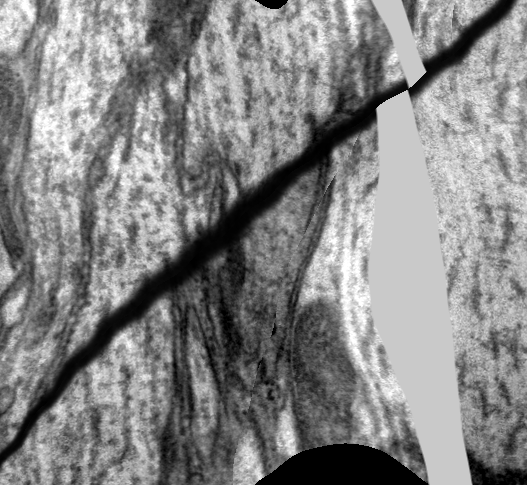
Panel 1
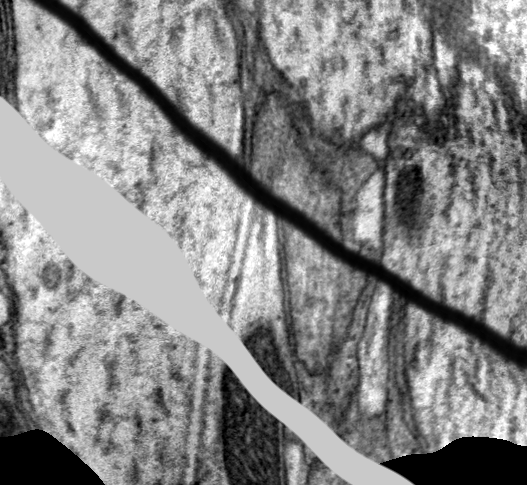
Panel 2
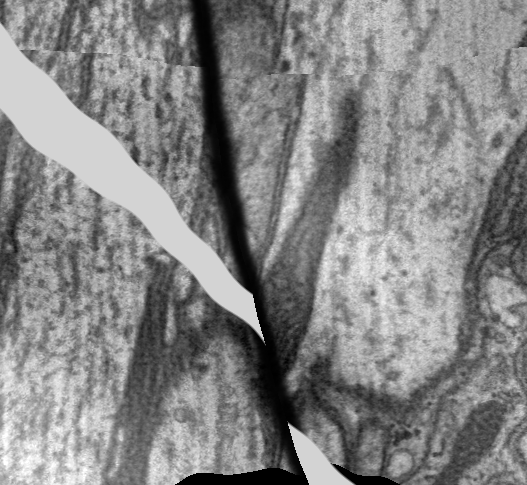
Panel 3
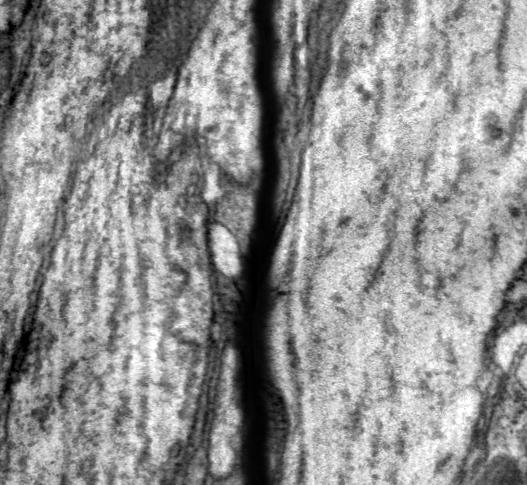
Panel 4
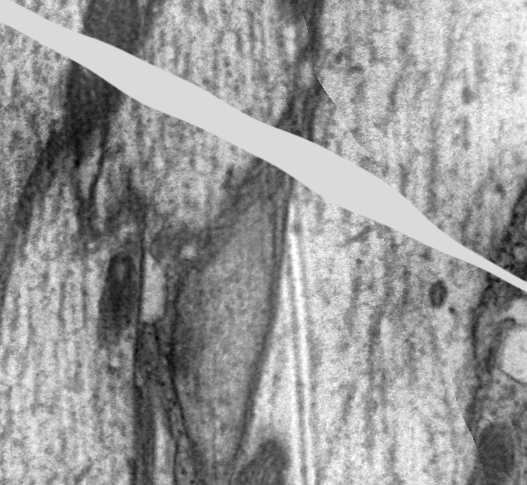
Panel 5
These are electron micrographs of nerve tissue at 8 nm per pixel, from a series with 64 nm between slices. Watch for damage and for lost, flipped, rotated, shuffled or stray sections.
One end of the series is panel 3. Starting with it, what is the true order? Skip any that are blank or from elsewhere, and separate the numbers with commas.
3, 1, 4, 2, 5

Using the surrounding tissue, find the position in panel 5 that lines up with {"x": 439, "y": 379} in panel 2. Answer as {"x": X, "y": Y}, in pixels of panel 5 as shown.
{"x": 101, "y": 482}

